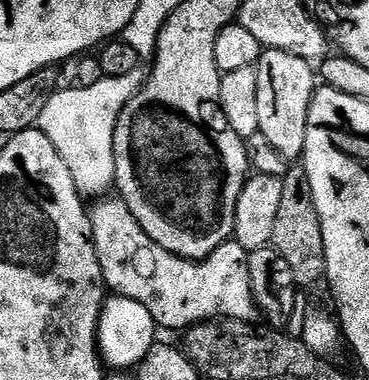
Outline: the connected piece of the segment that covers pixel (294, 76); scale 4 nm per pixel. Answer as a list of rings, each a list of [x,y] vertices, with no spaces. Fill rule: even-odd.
[[[267,48],[256,67],[256,103],[260,105],[258,130],[283,159],[289,162],[301,161],[308,130],[308,110],[316,91],[315,65],[304,58],[296,58],[296,54]]]

